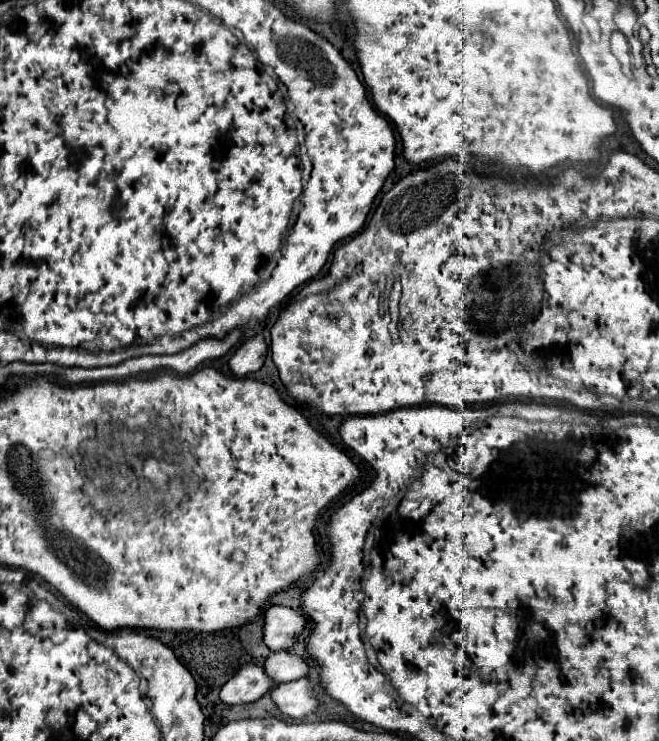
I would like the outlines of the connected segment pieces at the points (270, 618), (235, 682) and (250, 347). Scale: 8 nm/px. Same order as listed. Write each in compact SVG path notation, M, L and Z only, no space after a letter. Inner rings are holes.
M271 606L265 612L263 640L271 650L287 650L297 642L305 626L307 618L301 612L285 606Z
M245 664L221 688L221 700L225 704L249 704L265 696L271 688L273 688L273 680L265 674L263 666Z
M253 336L249 340L245 340L237 352L233 354L233 358L229 360L229 368L233 370L233 374L237 376L247 376L251 372L257 372L267 356L267 344L263 336Z

